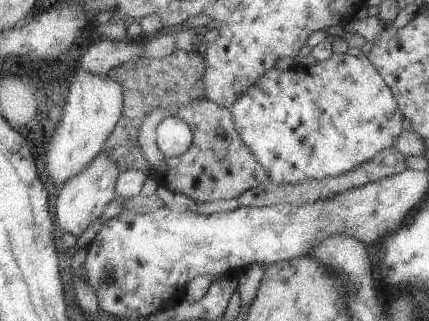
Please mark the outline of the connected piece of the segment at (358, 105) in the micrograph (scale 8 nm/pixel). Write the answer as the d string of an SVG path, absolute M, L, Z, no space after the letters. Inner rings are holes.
M332 53L329 59L309 60L286 71L267 70L230 107L234 127L257 163L274 184L300 184L336 176L356 168L385 147L393 147L405 118L388 85L362 55Z

